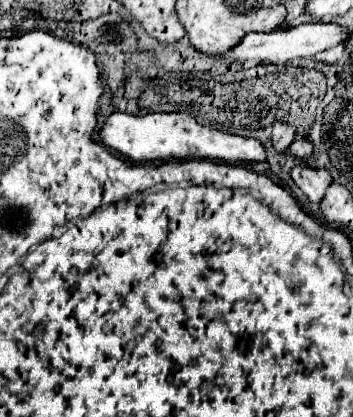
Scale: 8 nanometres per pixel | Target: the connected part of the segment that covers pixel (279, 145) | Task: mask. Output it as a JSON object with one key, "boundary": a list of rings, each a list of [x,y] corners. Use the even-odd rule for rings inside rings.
{"boundary":[[[275,122],[271,140],[273,140],[273,148],[277,152],[285,152],[289,148],[289,144],[295,140],[295,128],[289,124],[283,124],[283,122]]]}

